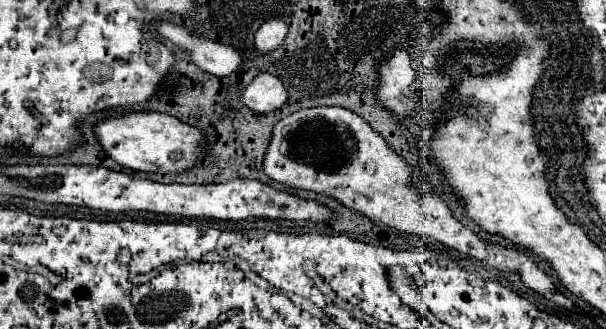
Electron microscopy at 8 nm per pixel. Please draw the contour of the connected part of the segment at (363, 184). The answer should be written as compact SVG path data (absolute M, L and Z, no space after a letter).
M318 106L298 110L278 120L272 128L272 140L264 154L264 172L278 184L330 196L342 206L356 210L370 220L380 220L398 232L434 238L462 254L490 264L500 272L518 274L526 288L560 306L564 304L564 296L554 290L550 276L538 268L536 260L516 248L506 248L478 238L452 216L444 198L436 194L422 196L416 192L412 186L410 166L370 128L366 120L346 108Z

